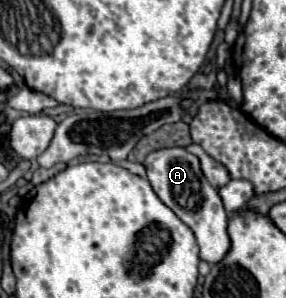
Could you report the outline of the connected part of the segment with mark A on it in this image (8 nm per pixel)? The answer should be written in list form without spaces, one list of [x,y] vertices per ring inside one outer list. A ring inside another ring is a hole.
[[[184,147],[158,149],[144,159],[144,167],[148,171],[148,181],[154,193],[162,199],[164,205],[168,205],[178,215],[182,223],[186,223],[192,229],[200,247],[200,259],[210,265],[220,263],[230,251],[230,237],[226,231],[228,215],[222,207],[218,191],[202,175],[198,157],[188,153]]]

